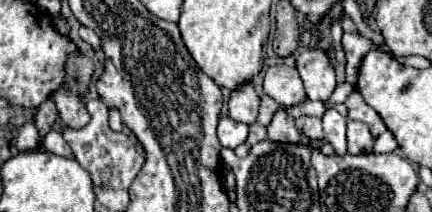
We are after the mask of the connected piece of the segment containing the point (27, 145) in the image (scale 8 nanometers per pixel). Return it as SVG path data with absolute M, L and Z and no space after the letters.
M24 124L18 130L18 138L16 138L16 148L20 152L28 152L28 150L36 150L40 144L40 132L34 124Z

